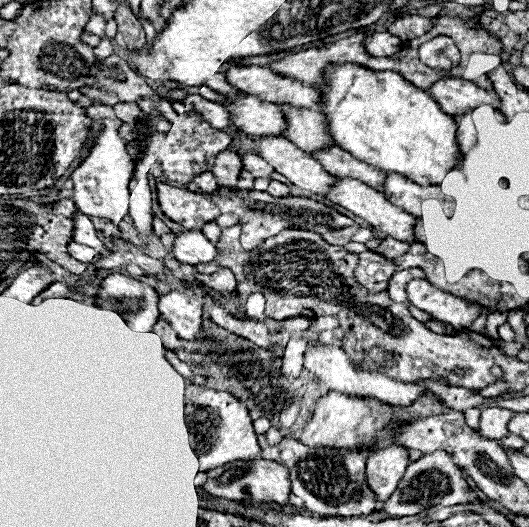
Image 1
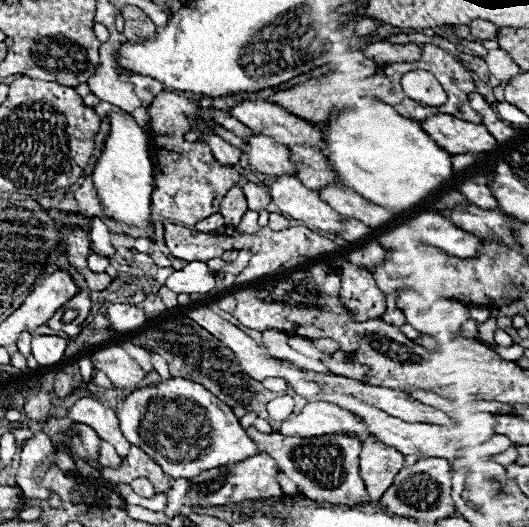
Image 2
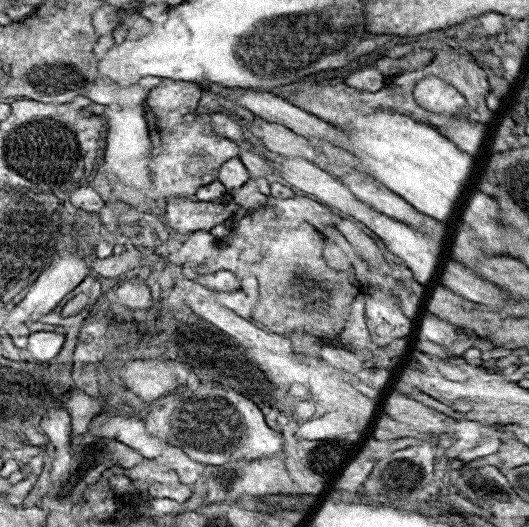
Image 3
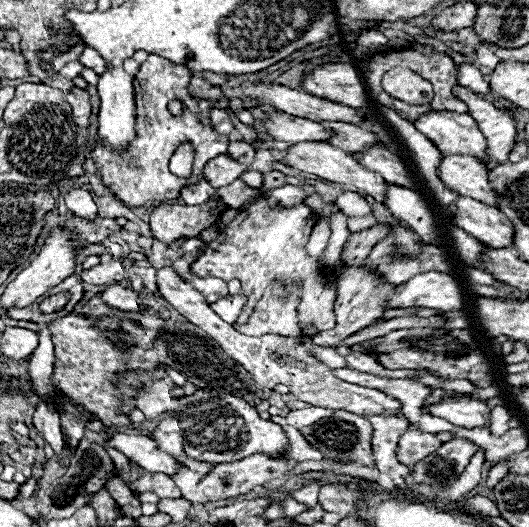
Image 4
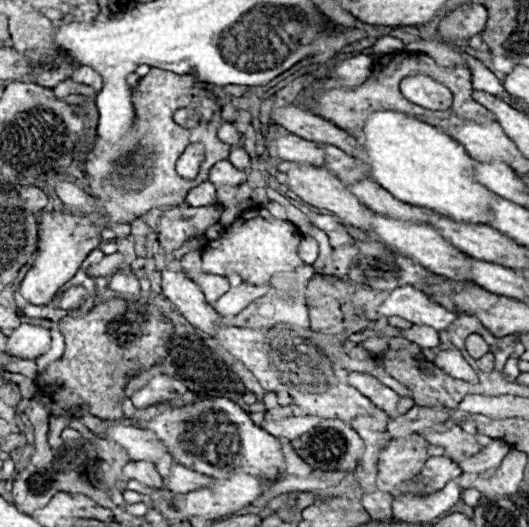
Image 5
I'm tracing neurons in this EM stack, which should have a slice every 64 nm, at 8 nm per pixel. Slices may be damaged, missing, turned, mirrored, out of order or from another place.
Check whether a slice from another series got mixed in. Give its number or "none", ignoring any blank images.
none

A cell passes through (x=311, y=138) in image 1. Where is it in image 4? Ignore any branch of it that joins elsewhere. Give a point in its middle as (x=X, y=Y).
(x=348, y=137)

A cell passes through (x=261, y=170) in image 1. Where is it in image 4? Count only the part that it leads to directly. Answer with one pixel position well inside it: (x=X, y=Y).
(x=240, y=150)

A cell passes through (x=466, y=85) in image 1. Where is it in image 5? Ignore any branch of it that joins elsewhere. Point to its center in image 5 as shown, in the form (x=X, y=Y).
(x=484, y=141)

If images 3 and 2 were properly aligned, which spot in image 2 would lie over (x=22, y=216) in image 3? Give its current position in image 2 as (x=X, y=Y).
(x=6, y=224)

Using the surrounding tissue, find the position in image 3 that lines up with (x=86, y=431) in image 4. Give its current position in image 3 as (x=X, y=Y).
(x=90, y=426)

